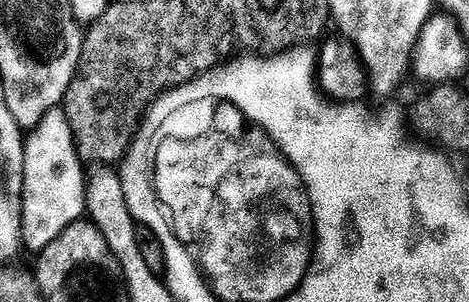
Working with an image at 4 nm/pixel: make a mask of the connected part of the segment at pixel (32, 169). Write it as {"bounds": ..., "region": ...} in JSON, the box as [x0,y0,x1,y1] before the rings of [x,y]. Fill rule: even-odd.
{"bounds":[22,105,87,221],"region":[[[59,105],[46,110],[40,124],[28,132],[24,147],[22,201],[33,201],[29,205],[33,217],[37,213],[35,201],[57,201],[57,205],[45,205],[45,209],[39,211],[39,217],[73,217],[79,221],[81,219],[79,211],[86,211],[81,208],[81,185],[87,181],[87,175],[79,175],[79,179],[77,179],[77,173],[71,173],[65,167],[65,157],[69,161],[77,152],[71,151],[74,146],[76,146],[75,136],[68,123],[65,110]],[[65,203],[71,203],[71,207]]]}

